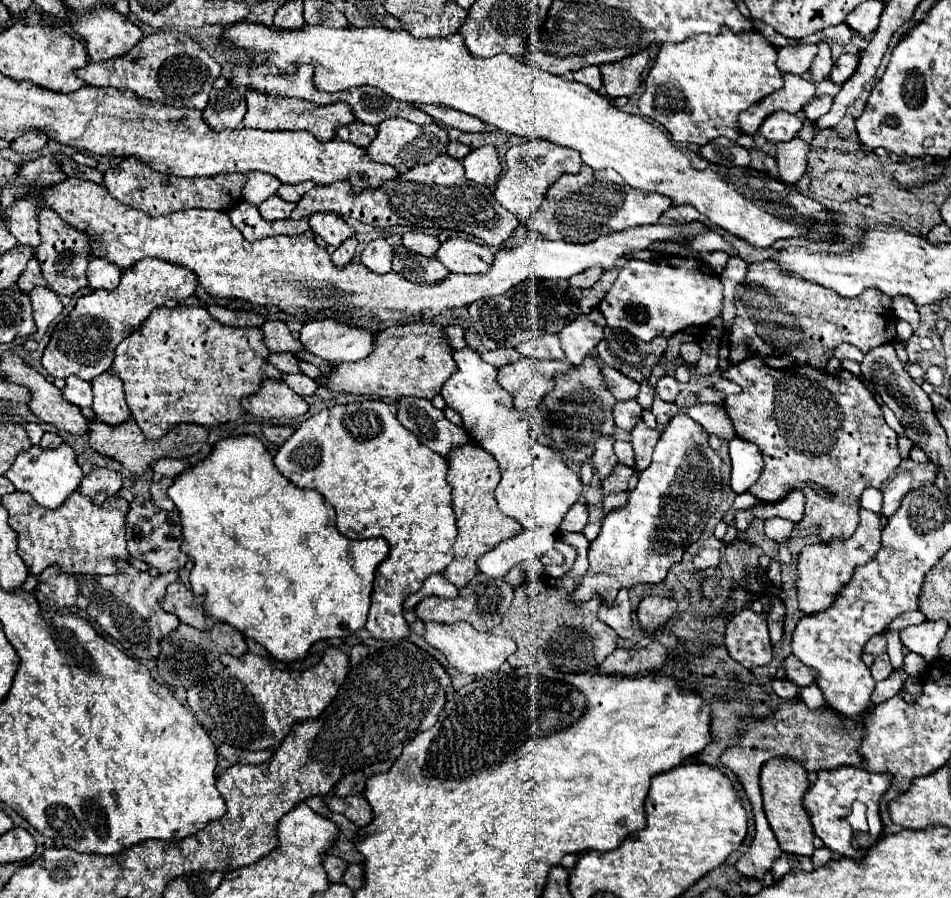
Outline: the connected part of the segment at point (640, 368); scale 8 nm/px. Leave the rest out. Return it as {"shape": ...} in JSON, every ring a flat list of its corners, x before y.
{"shape":[[605,329,603,341,597,345,597,355,623,375,643,381,649,379,651,367,661,359,667,347,667,339,655,337,653,341,641,341,623,329]]}

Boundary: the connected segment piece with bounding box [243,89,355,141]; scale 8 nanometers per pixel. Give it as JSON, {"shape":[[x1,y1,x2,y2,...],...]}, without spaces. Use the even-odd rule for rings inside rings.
{"shape":[[255,89,247,91,247,113,243,117,243,125,251,127,251,129,265,129,265,131,297,131,297,129,305,129,309,133,315,135,315,139,319,141,331,141,333,139,333,131,341,125,351,123,353,111,349,109,349,105,345,105,343,101,339,103,331,103,331,105,313,105,311,101,305,99,295,99,295,97,269,97,267,93,257,93]]}

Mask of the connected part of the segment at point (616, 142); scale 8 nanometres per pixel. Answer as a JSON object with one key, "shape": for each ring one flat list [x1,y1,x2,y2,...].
{"shape":[[241,21,225,27,221,39,223,49,241,49,253,57,247,61,255,61,259,57,263,63,273,63,281,75,293,75,301,65,313,65,315,75,313,83,321,91,343,91,349,87,371,85,379,87,381,91,409,103,417,105,445,105,467,115,479,117,483,123,493,125,505,133,513,133,519,137,531,139,547,139,563,147,571,147,581,153,585,165,595,171,601,169,615,169,633,189,653,191,669,197,673,205,693,205,699,213,707,215,713,225,723,227,731,235,737,235,749,241,755,247,769,247,777,239,789,237,811,237,811,239,831,239,835,235,835,227,831,225,833,213,827,211,817,201,793,191,783,181,769,177,767,173,755,171,751,167,723,167,705,161,699,153,677,147,671,143,669,135,663,133,659,127,649,123,639,115,625,113,611,105,607,97,601,97,593,89,577,81,563,81,557,75,545,73,537,67,525,65,505,53,479,59,467,53,465,43,459,35,439,37,439,39,415,39,405,31,389,31,385,27,345,27,345,29,331,29,325,25,303,25,301,29,281,31,277,27,269,27,265,23,251,23]]}

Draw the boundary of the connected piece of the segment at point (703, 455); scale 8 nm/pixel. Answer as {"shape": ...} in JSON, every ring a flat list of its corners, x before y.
{"shape":[[681,407,679,413,667,423,663,429,659,443,653,451,653,461,647,469,639,473,637,487,629,491,627,505,613,509,597,535,595,541,591,541,589,547,589,569,583,575,579,587,573,593,573,599,577,603,589,601,593,595,597,595,603,603,613,603,617,591,621,587,629,587,635,583,661,583,669,571,669,567,677,561,681,561,685,549,699,539,703,533,707,521,715,513,715,507,719,503,721,495,721,457,715,449,709,445,709,433,687,415,687,409]]}

